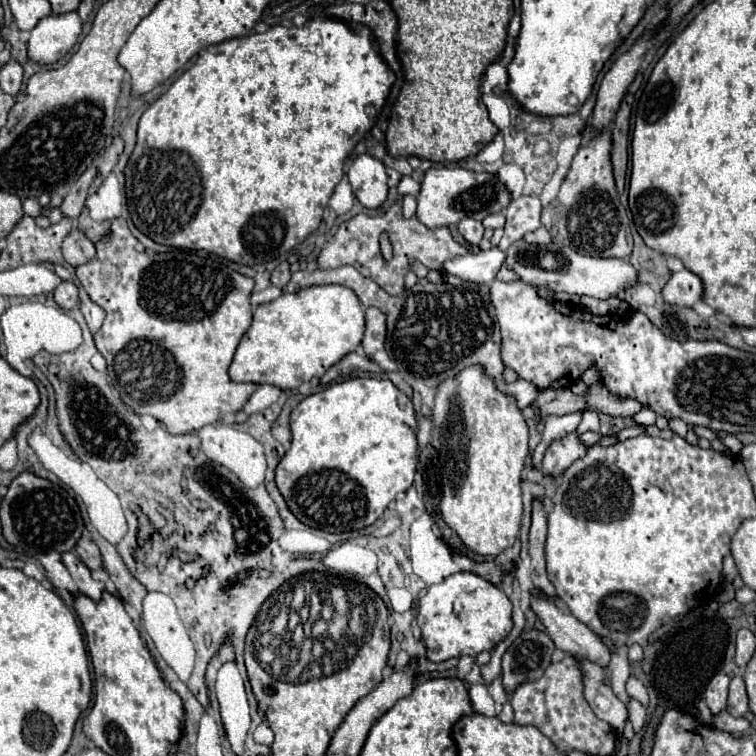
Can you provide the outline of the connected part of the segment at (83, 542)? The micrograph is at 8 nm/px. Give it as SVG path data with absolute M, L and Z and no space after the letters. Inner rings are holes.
M82 535L74 547L76 555L84 561L84 565L88 569L98 569L102 567L102 555L98 551L98 545L88 537L88 535Z

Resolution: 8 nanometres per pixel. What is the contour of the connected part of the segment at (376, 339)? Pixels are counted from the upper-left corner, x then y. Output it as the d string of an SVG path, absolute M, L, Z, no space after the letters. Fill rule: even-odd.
M370 307L364 311L364 317L366 317L366 327L364 327L364 337L362 337L362 349L368 357L372 357L376 351L384 347L386 315L378 311L376 307Z

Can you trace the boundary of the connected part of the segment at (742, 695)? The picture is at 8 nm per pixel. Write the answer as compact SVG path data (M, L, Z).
M732 677L730 681L726 711L734 717L742 717L748 711L748 695L746 695L746 685L742 677Z

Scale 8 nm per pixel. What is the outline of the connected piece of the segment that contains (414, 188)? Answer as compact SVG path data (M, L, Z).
M404 175L402 179L400 179L400 183L398 183L398 193L400 195L418 195L418 191L420 191L420 183L418 181L414 181L410 175Z

